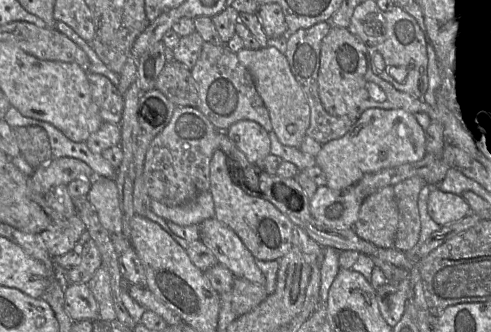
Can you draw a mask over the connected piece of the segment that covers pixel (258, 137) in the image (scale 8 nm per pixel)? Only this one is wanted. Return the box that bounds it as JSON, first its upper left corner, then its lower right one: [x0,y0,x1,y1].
[225,120,270,164]

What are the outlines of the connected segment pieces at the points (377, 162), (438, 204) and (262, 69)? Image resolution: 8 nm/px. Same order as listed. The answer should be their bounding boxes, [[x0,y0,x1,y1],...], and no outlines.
[[315,108,426,190],[428,186,473,226],[236,46,310,148]]

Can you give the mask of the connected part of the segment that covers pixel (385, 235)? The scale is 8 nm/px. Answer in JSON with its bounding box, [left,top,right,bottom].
[352,186,399,248]

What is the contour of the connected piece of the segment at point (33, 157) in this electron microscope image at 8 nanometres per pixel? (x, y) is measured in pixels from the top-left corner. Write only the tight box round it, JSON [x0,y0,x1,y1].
[12,126,53,168]

